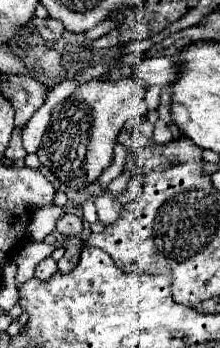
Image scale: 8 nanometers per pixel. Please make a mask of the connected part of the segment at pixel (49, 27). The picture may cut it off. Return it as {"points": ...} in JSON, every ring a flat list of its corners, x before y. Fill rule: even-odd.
{"points":[[50,16,48,18,34,18,30,24,38,30,38,34,44,40,58,40,62,36,62,32,64,32,62,22,60,20,54,20]]}

